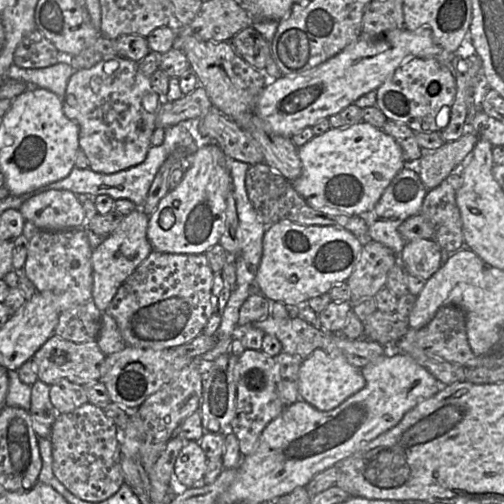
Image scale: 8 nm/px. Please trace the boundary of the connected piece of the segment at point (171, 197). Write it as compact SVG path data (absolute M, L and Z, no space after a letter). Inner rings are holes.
M214 144L203 145L190 158L179 185L160 201L156 210L149 216L147 238L153 251L171 254L205 254L219 244L224 231L226 196L231 189L231 175L228 158L222 149ZM164 209L170 209L174 222L169 229L160 225Z

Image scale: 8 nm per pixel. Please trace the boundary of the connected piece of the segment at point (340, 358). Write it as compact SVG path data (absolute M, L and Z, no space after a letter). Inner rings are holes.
M316 349L305 358L299 369L298 389L300 399L320 411L330 411L366 384L361 368L352 365L343 355L332 355Z

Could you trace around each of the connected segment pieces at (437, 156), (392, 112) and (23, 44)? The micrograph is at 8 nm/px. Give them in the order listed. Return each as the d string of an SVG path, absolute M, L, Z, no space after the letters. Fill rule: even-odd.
M466 132L459 139L445 142L436 150L422 149L418 174L426 189L439 186L454 170L460 170L477 141L477 135Z
M412 58L376 89L376 107L387 119L402 123L414 132L442 131L449 123L455 95L456 81L446 65L433 58Z
M35 30L21 40L14 52L13 63L21 68L38 69L55 65L58 60L57 48Z

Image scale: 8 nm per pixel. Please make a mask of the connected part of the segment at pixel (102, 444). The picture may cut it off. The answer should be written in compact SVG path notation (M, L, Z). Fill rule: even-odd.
M85 403L69 413L59 414L49 439L53 472L66 489L78 498L101 502L114 495L124 483L119 429L102 408Z

